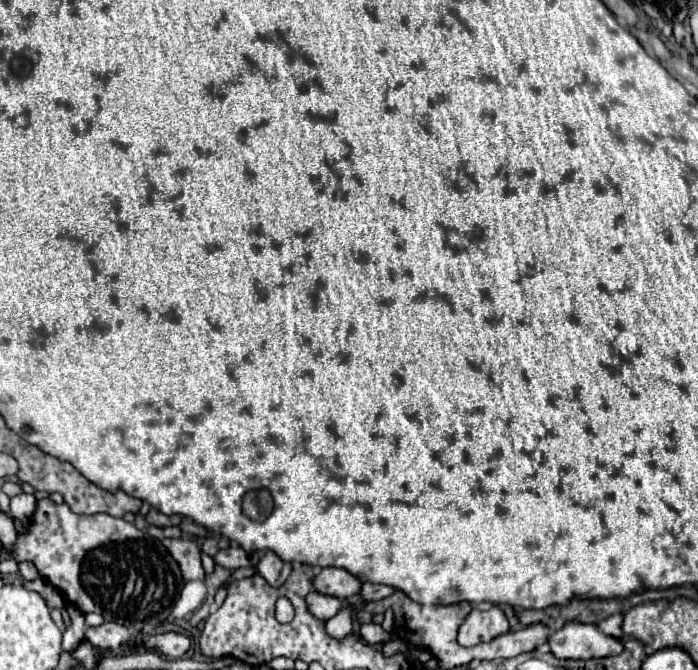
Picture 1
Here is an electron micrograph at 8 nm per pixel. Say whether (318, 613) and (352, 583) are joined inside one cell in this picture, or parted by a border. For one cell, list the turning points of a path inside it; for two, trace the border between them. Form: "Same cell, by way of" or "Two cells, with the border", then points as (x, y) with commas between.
Two cells, with the border (312, 590), (318, 591), (323, 595), (338, 597), (340, 600), (344, 602)

